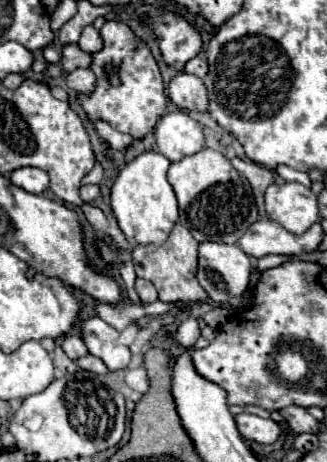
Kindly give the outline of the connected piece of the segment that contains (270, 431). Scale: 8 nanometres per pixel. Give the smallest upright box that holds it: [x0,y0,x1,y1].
[236,414,282,444]

